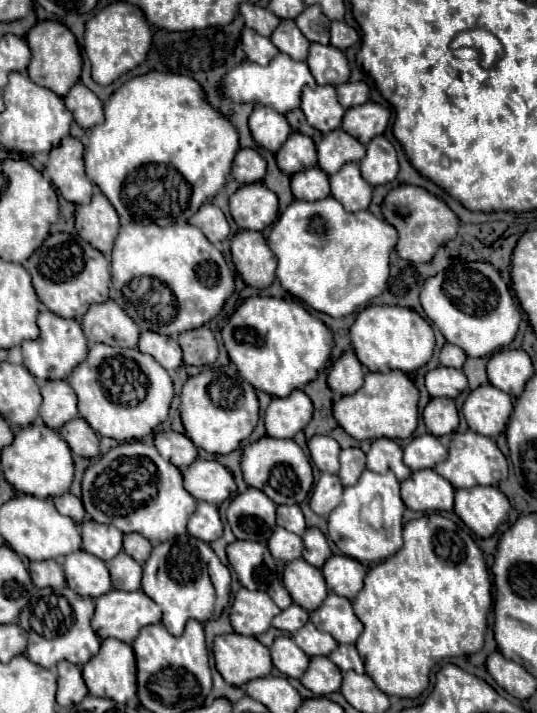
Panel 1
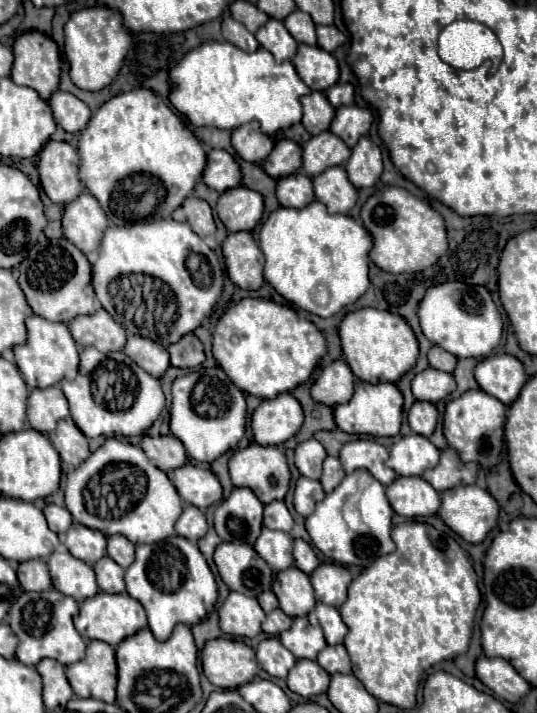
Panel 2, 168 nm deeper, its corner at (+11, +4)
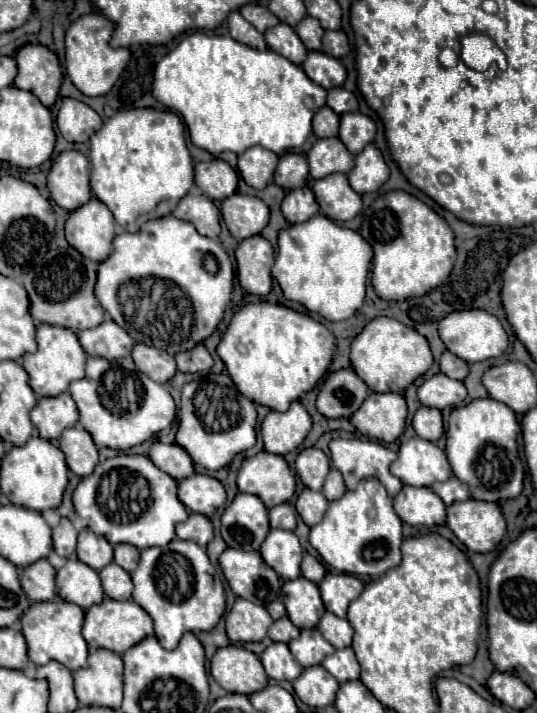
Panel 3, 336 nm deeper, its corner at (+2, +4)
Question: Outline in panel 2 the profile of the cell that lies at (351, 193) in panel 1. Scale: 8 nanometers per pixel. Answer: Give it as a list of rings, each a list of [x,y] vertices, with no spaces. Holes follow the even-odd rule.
[[[330,166],[312,178],[312,182],[316,200],[324,202],[330,214],[348,214],[356,204],[358,190],[352,186],[352,182],[348,182],[348,174],[344,174],[342,166]]]

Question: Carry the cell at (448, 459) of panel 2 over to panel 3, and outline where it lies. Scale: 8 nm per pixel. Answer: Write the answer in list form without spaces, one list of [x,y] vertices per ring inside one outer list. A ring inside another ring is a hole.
[[[451,476],[445,482],[435,482],[431,486],[431,490],[443,500],[445,506],[449,506],[453,502],[463,502],[469,498],[469,488],[463,482],[459,482],[455,476]]]

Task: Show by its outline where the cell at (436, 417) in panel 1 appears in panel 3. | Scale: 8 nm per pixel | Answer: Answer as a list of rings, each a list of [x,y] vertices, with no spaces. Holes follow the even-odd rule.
[[[421,406],[413,416],[413,428],[415,428],[419,438],[429,440],[429,442],[437,442],[441,438],[441,434],[443,434],[441,412],[435,410],[435,408]]]

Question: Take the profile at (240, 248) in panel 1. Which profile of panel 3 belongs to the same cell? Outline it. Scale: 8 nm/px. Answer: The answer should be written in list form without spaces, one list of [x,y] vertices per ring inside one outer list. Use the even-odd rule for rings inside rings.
[[[251,236],[239,242],[235,258],[237,258],[237,278],[243,292],[255,296],[267,296],[271,292],[273,254],[275,254],[273,246],[263,236]]]

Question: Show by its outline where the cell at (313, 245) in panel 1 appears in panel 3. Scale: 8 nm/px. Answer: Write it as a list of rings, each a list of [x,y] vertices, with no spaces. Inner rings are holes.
[[[317,214],[303,224],[293,224],[287,230],[279,232],[279,252],[277,252],[277,258],[273,264],[273,278],[279,282],[287,300],[299,302],[307,310],[317,312],[327,320],[347,320],[363,304],[371,258],[373,258],[373,250],[361,238],[359,232],[343,228],[343,226],[331,222],[327,216]]]

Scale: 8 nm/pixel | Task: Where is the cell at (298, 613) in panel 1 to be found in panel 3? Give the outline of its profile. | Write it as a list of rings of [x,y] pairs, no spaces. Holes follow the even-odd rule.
[[[285,616],[285,618],[279,618],[279,620],[273,622],[273,626],[269,628],[269,634],[267,636],[273,642],[285,642],[285,644],[289,644],[293,638],[297,638],[297,634],[299,634],[299,628],[293,626],[289,622],[289,618]]]

